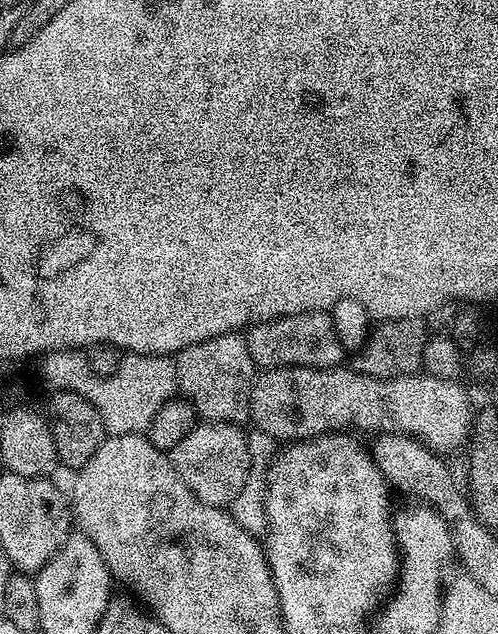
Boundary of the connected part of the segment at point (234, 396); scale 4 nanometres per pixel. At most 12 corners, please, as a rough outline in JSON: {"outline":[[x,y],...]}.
{"outline":[[242,333],[174,355],[196,415],[246,423],[255,361]]}

